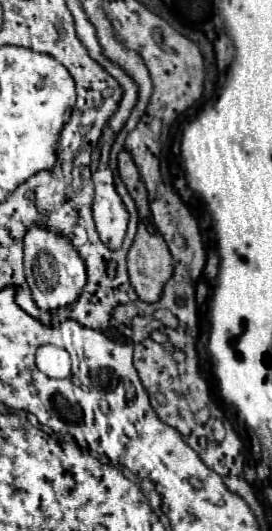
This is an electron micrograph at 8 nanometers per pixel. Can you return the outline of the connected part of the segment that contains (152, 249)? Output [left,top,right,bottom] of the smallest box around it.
[127,221,173,303]

